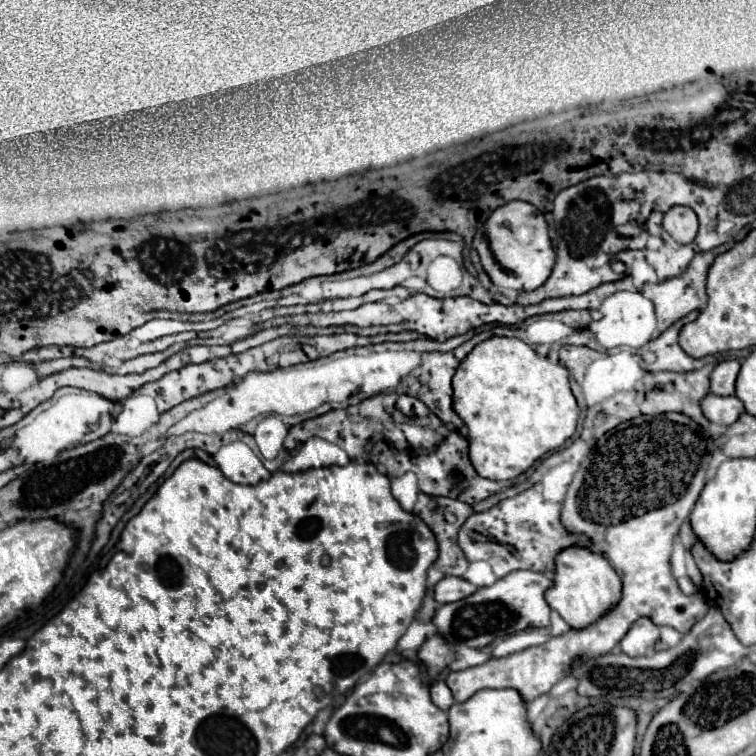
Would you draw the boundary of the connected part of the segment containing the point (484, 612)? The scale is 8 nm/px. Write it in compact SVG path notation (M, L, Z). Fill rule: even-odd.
M514 571L498 579L490 587L480 587L476 593L462 601L450 605L440 605L432 617L436 633L452 645L466 645L472 649L482 649L494 639L528 629L528 627L548 627L550 607L544 599L544 591L552 585L552 579L536 571Z

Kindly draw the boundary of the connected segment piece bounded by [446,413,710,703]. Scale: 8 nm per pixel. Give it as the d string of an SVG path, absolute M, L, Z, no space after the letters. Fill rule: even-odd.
M680 413L630 419L596 443L590 463L578 469L568 487L562 523L566 529L582 533L592 543L598 543L592 547L596 551L600 549L610 559L622 579L620 603L584 629L570 629L542 645L528 647L502 659L488 659L478 667L450 671L446 685L456 701L466 701L486 687L516 689L526 703L534 701L564 679L574 661L584 663L606 655L620 643L636 619L648 617L656 625L670 625L680 633L688 633L690 625L706 615L710 607L706 597L684 595L670 573L674 537L682 521L688 519L704 487L704 471L710 459L706 447L700 425Z

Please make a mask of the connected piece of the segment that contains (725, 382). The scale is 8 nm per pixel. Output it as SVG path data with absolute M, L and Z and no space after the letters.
M736 359L718 363L710 375L710 391L714 395L734 395L738 371L740 371L740 363Z

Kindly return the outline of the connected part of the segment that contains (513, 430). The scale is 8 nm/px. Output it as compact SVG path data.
M490 337L478 343L458 365L452 377L452 389L452 407L468 427L470 463L484 479L506 481L522 475L548 451L562 447L576 431L580 409L570 391L566 367L538 357L530 345L516 337Z

